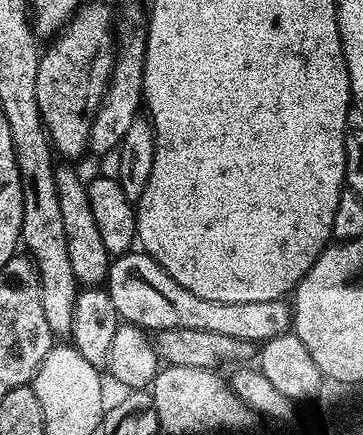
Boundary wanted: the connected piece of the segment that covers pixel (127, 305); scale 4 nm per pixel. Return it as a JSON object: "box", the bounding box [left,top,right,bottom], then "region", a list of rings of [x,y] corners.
{"box":[106,250,292,346],"region":[[[143,250],[125,252],[123,256],[115,257],[109,263],[106,290],[114,302],[114,310],[120,315],[123,323],[135,324],[152,334],[171,328],[210,330],[210,334],[226,334],[226,338],[249,340],[254,346],[260,346],[266,340],[285,335],[292,328],[292,310],[287,299],[281,298],[270,302],[210,302],[206,298],[198,298],[198,294],[190,294],[186,286],[174,282],[168,271]]]}

